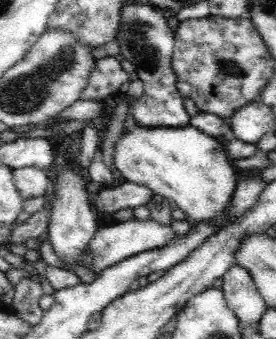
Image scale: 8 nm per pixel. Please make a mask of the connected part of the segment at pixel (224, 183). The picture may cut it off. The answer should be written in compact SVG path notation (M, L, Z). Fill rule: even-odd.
M136 126L124 128L118 140L114 144L113 164L123 180L144 185L152 190L153 194L160 194L170 202L174 201L180 210L194 218L195 222L209 220L214 222L216 218L222 218L224 208L228 208L234 186L236 186L236 174L231 164L231 159L226 148L218 143L214 137L210 137L194 128L170 128L168 126Z

